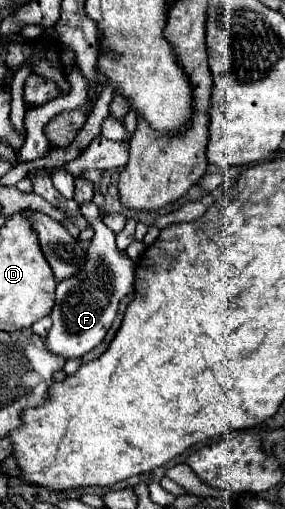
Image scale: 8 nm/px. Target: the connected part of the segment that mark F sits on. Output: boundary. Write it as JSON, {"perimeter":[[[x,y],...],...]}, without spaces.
{"perimeter":[[[90,201],[80,207],[82,215],[86,217],[88,225],[96,231],[90,249],[88,249],[88,261],[82,269],[82,273],[76,273],[74,277],[60,281],[56,287],[56,303],[52,309],[52,329],[44,337],[46,347],[50,353],[62,357],[64,361],[80,359],[88,351],[92,351],[110,329],[116,311],[118,301],[134,289],[134,263],[128,257],[122,257],[114,243],[114,233],[102,223],[100,209]]]}

